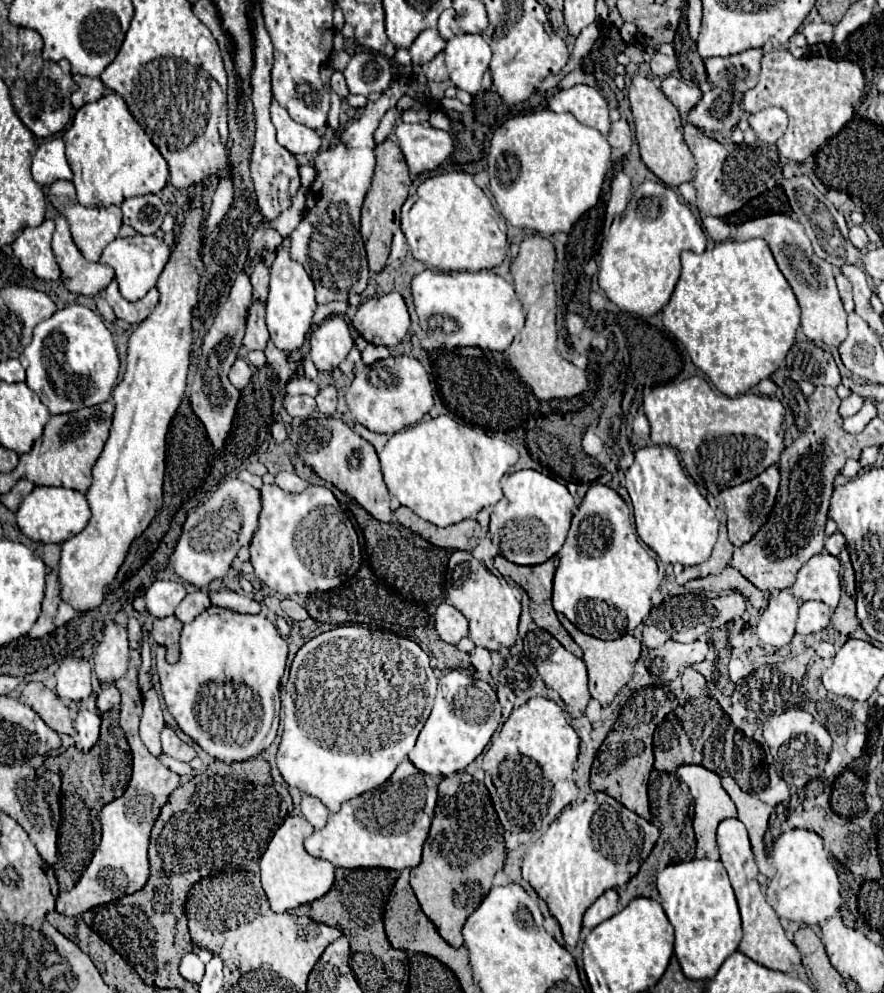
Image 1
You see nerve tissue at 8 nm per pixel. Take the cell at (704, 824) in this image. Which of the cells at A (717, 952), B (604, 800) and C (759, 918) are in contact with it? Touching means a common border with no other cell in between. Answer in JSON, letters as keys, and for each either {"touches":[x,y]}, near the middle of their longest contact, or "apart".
{"A":{"touches":[705,857]},"B":"apart","C":{"touches":[716,835]}}

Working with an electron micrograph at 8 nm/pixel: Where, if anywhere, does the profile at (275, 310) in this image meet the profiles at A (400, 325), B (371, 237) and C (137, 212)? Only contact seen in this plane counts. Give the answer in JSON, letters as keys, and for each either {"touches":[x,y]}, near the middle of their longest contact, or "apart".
{"A":"apart","B":"apart","C":"apart"}

